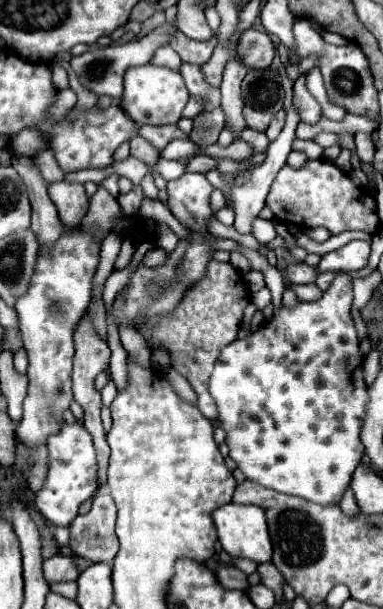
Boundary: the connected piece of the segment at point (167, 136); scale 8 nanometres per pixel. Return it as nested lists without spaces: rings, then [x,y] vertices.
[[[141,125],[139,127],[139,135],[143,139],[147,139],[159,151],[163,151],[165,145],[171,143],[173,139],[187,137],[177,125]]]

